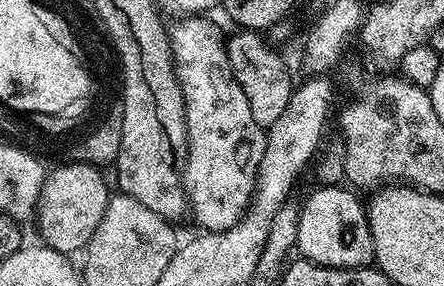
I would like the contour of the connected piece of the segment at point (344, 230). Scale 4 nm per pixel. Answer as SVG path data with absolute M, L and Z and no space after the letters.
M348 186L317 187L300 204L299 237L296 250L300 258L324 267L368 267L374 262L373 238L366 204L361 204Z

